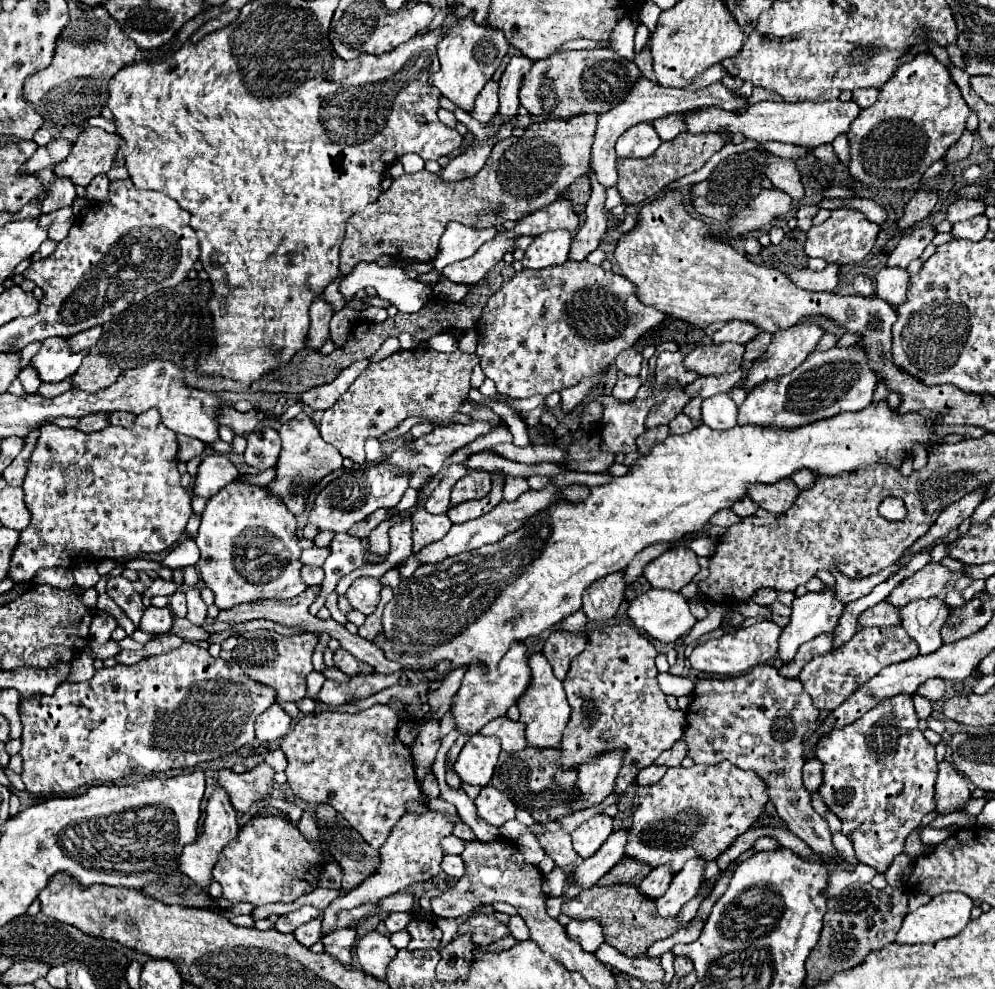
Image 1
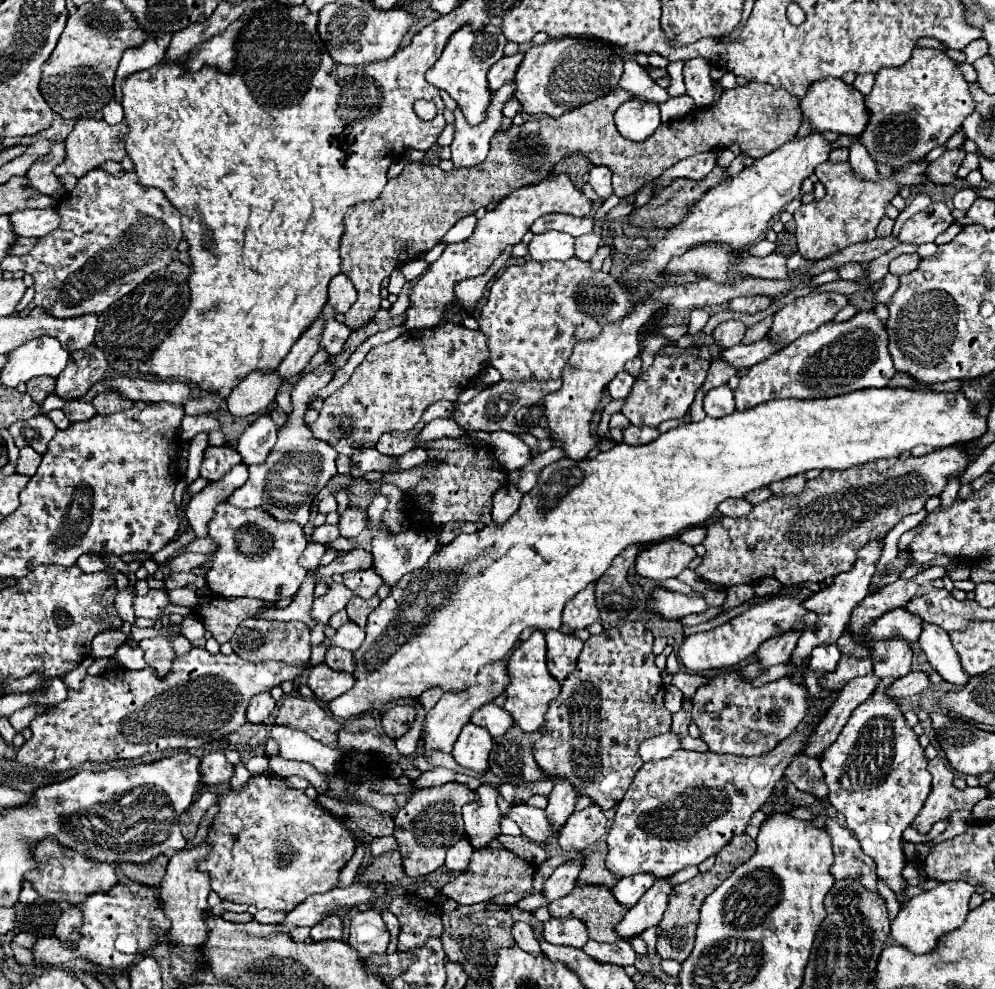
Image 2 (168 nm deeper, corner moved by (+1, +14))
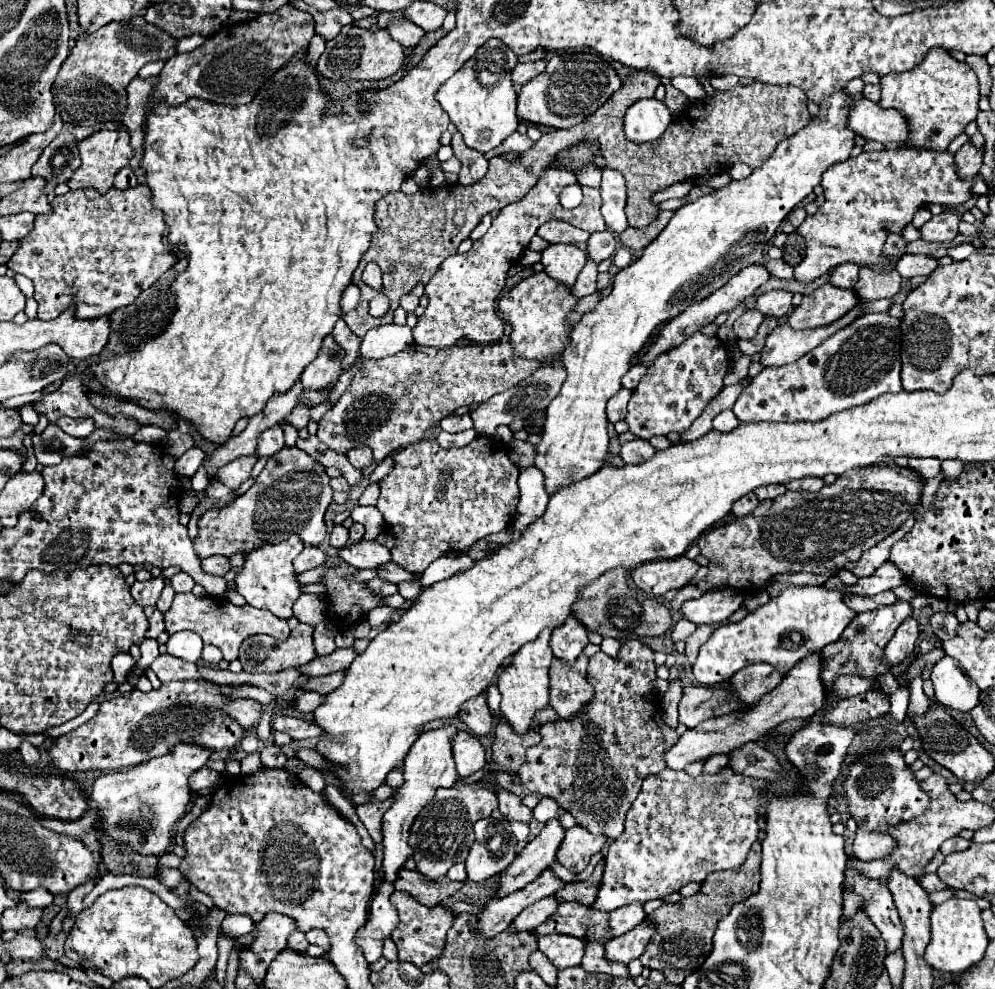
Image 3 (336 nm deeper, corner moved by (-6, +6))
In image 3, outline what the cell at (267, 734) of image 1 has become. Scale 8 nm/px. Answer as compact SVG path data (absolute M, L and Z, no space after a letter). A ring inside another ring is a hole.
M231 700L223 710L229 718L237 720L245 730L251 730L261 718L263 706L255 700Z

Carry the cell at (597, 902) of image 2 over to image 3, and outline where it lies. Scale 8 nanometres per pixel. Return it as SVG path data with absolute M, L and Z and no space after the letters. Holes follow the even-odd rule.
M563 902L559 904L559 910L547 918L547 922L539 924L533 930L533 936L545 936L545 934L569 934L575 938L581 938L583 942L609 942L611 940L611 928L607 926L609 914L599 914L597 910L591 910L589 906L577 904L577 902Z

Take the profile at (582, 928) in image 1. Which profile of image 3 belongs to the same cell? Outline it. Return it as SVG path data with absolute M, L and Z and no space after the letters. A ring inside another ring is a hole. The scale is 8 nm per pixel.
M551 934L539 938L539 950L549 958L549 962L557 970L565 970L569 966L579 966L583 958L585 942L579 938L571 938L565 934Z

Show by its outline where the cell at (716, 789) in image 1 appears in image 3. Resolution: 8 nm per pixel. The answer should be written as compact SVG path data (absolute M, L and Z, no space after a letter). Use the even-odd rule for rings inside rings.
M665 768L663 774L647 778L627 814L625 832L607 850L601 886L591 908L613 912L631 902L647 902L679 892L687 882L703 882L707 874L715 870L737 868L741 862L745 862L751 844L757 840L761 786L765 784L765 780L737 776L731 768L723 768L719 774L713 776L699 774L697 778Z

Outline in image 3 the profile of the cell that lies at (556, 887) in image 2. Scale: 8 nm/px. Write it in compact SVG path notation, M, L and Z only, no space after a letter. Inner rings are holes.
M543 898L531 906L527 906L509 926L509 930L513 934L519 934L519 932L533 932L535 926L543 924L545 918L551 916L551 912L555 912L559 906L559 902L555 902L555 898Z

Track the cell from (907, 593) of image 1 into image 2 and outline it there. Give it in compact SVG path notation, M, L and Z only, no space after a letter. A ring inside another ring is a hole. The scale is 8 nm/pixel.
M898 578L896 582L884 586L882 590L868 594L852 612L850 632L854 640L862 640L862 628L872 620L892 608L902 608L904 602L910 602L918 594L918 584L906 578Z

